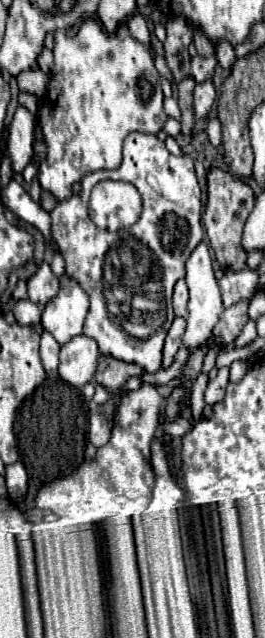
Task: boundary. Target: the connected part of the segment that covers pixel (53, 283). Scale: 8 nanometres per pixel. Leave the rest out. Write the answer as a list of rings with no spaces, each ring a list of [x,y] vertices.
[[[41,264],[39,270],[29,278],[27,282],[27,292],[29,292],[29,300],[43,306],[47,304],[59,290],[59,278],[51,272],[49,264]]]

